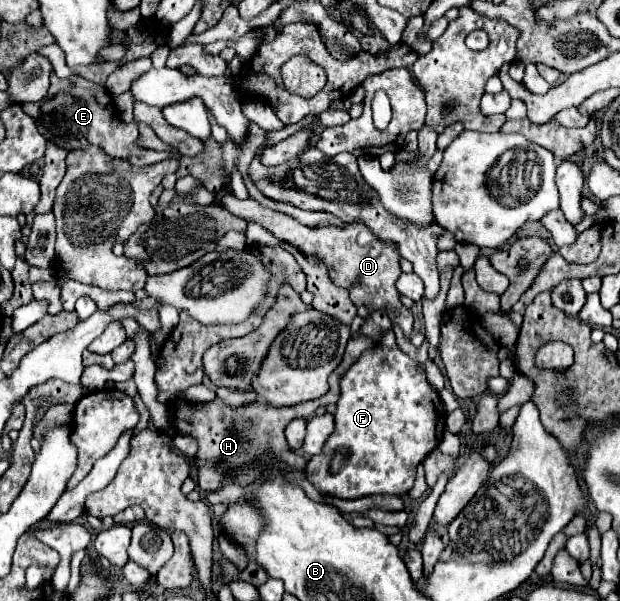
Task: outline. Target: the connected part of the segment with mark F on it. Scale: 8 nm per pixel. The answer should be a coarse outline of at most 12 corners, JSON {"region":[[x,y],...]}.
{"region":[[382,331],[340,377],[308,481],[407,494],[446,409]]}

